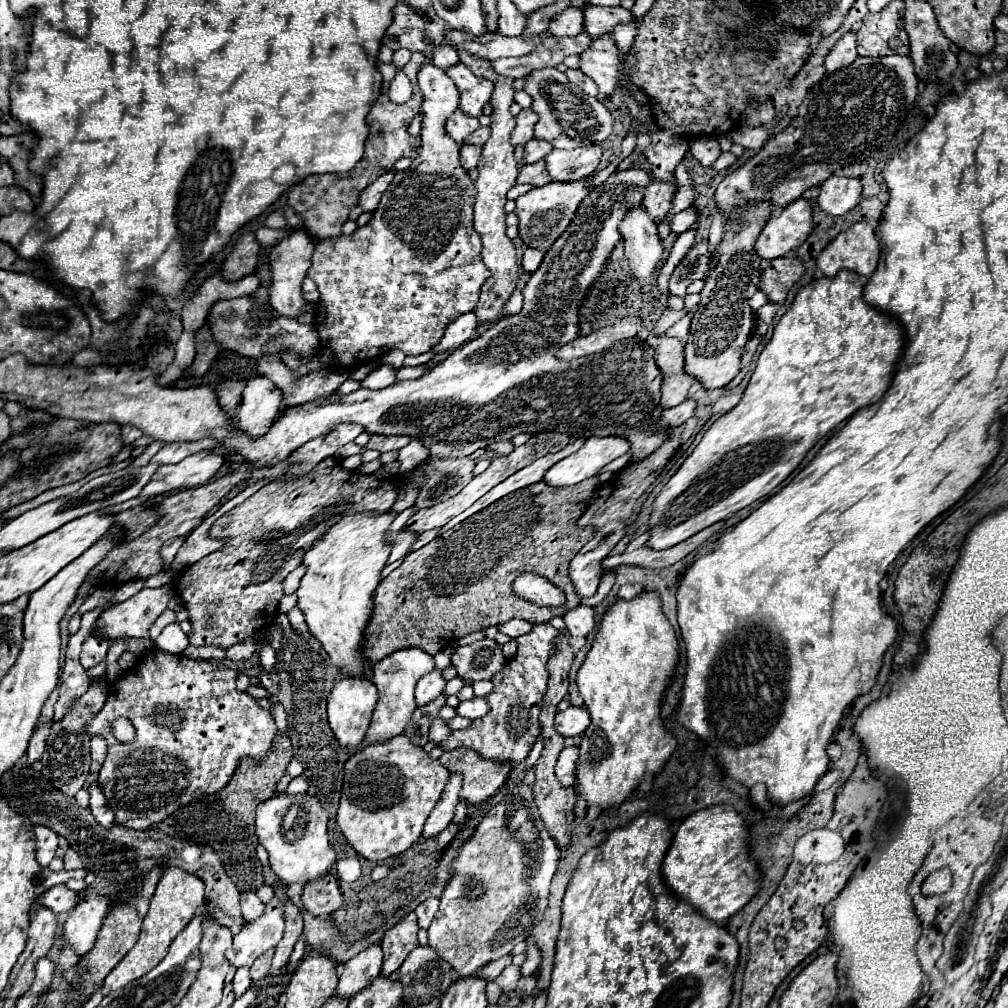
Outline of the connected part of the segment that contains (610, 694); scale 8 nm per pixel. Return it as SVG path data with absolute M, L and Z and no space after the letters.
M642 592L632 602L622 598L608 608L602 618L596 640L586 654L582 668L578 670L578 690L584 698L584 706L590 712L590 726L582 734L580 756L576 762L576 794L584 798L590 806L606 810L618 810L618 806L638 788L644 774L658 776L668 762L670 754L676 750L676 740L662 726L660 720L660 698L670 684L674 666L678 662L678 640L676 634L662 614L660 598L656 592Z

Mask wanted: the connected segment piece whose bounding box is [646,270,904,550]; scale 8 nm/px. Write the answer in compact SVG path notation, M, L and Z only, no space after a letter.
M842 270L834 278L818 278L804 286L786 314L774 326L774 334L760 352L756 370L738 406L722 414L702 436L694 452L682 462L652 502L648 548L664 550L694 536L706 526L768 496L800 464L804 454L830 430L848 420L860 408L876 404L888 390L904 334L896 320L882 316L862 298L862 280L856 272Z

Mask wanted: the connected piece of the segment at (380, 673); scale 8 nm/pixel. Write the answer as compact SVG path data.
M404 648L404 650L396 650L392 656L384 656L384 660L380 660L380 664L374 666L374 674L372 674L372 682L378 688L378 704L372 716L372 724L368 728L368 734L364 738L364 744L374 744L380 740L388 740L396 734L404 732L406 722L410 720L412 712L416 710L416 700L414 700L414 688L420 676L428 674L430 670L434 670L434 658L428 656L428 652L420 650L420 648Z

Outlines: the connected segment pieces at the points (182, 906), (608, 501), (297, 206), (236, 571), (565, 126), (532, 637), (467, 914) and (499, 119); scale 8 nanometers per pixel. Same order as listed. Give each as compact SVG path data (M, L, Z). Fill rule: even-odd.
M164 868L162 878L158 882L158 888L152 896L148 914L142 922L140 938L138 938L136 946L106 976L104 990L106 992L118 990L118 988L126 986L128 982L144 976L148 970L152 970L164 958L164 954L168 952L170 940L176 938L186 928L186 924L194 918L196 908L202 904L202 900L204 900L204 882L198 876L192 876L190 872L184 872L182 868Z
M682 426L674 428L666 440L664 446L660 446L652 456L648 456L644 462L636 462L628 468L622 468L620 472L616 472L608 482L604 482L596 494L596 500L592 500L588 504L588 512L582 516L584 524L592 524L594 526L594 538L590 542L586 542L582 546L582 550L572 558L568 574L570 580L576 588L576 594L580 596L580 600L590 598L596 594L600 576L602 576L602 560L608 556L608 552L618 544L618 540L624 536L624 522L626 518L632 514L632 508L638 500L638 496L642 496L642 492L648 490L648 486L660 476L660 472L664 470L664 466L668 464L668 460L672 458L672 454L678 450L680 446L680 434L682 434Z
M414 52L410 62L404 66L404 72L406 72L406 76L410 78L410 82L414 86L414 94L406 104L394 104L394 102L388 100L388 94L386 94L388 84L396 76L398 68L392 62L390 64L378 62L378 70L382 74L382 94L380 94L380 98L376 100L376 104L372 106L372 110L366 116L370 136L366 140L364 158L350 172L344 172L344 174L312 174L312 176L304 178L302 182L298 182L298 184L294 184L290 188L288 204L302 218L302 228L312 238L326 240L326 238L342 236L342 224L348 220L350 210L356 206L360 190L366 188L368 184L372 184L372 180L376 180L376 176L380 176L380 174L388 172L390 168L394 168L394 162L398 158L402 158L402 156L414 158L416 156L416 150L420 146L420 136L410 136L406 132L406 128L412 122L412 118L420 112L422 96L420 96L420 90L418 90L418 84L416 84L416 72L420 70L420 66L424 62L426 62L426 56L422 52Z
M328 458L322 460L314 472L308 476L302 476L300 480L294 482L278 482L278 484L268 484L260 488L256 494L252 494L248 500L238 504L236 508L228 510L224 516L220 516L212 528L210 528L210 538L214 540L226 540L224 546L210 556L198 560L178 574L176 580L176 590L178 596L182 598L184 606L190 612L190 622L192 622L192 634L190 644L192 646L218 646L222 650L228 650L234 644L240 644L248 640L254 632L264 630L272 624L272 620L278 614L278 602L284 596L282 590L282 580L302 564L304 552L328 532L330 526L340 522L344 514L384 514L392 508L392 504L398 498L400 490L400 480L398 478L388 478L380 480L378 476L360 476L356 472L348 472L336 462L338 458Z
M540 68L530 72L524 90L534 98L532 110L538 114L534 136L548 140L554 148L570 150L570 148L602 142L610 136L612 132L610 110L598 98L590 98L588 94L584 94L558 68Z
M536 624L528 634L518 636L518 652L514 658L506 662L506 666L492 678L494 690L486 696L486 702L490 706L488 714L474 720L470 728L466 730L454 730L440 746L444 750L448 748L474 748L484 758L492 760L512 760L514 768L518 762L522 762L536 738L540 736L540 722L538 714L542 708L542 698L546 694L548 686L548 660L552 652L556 650L556 636L560 636L560 630L556 630L550 624Z
M516 784L512 794L506 794L496 806L492 806L480 820L474 834L464 840L456 858L450 864L452 878L446 882L444 892L440 896L440 908L428 928L428 944L438 952L440 958L452 964L452 968L460 974L472 974L484 964L512 952L512 948L526 940L536 924L540 924L546 906L548 906L548 888L552 876L558 870L560 850L548 836L536 802L534 790L526 784ZM528 852L546 852L546 858L534 860Z
M458 50L460 60L480 78L486 78L490 82L494 82L494 92L492 92L492 134L490 140L484 144L484 152L482 158L478 162L478 180L476 180L476 204L474 204L474 230L480 234L482 238L482 262L486 264L486 268L490 270L490 278L484 282L484 288L480 292L480 300L478 306L472 310L474 316L480 320L478 326L488 326L492 322L498 322L502 318L502 310L506 306L506 302L510 300L512 290L516 288L518 282L518 258L516 258L516 248L510 242L510 238L506 236L506 212L504 212L504 204L506 204L506 192L516 184L516 176L518 176L518 166L514 162L514 148L508 142L508 136L514 128L514 116L510 114L510 104L514 102L514 92L512 92L512 78L504 78L498 76L494 72L494 68L490 66L488 60L470 56L464 50Z

